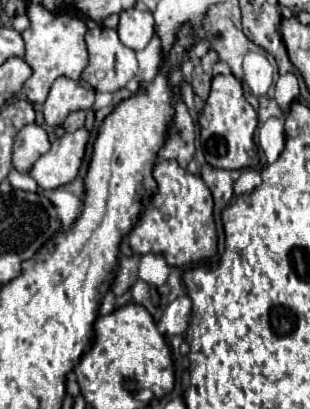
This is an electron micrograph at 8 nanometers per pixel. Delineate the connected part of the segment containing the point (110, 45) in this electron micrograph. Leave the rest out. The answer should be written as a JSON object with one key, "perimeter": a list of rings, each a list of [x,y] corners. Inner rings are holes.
{"perimeter":[[[105,25],[89,29],[85,35],[85,41],[87,41],[87,49],[89,49],[89,65],[81,73],[81,79],[87,81],[95,91],[115,93],[115,91],[123,89],[127,85],[127,81],[131,81],[135,77],[135,73],[137,73],[135,51],[125,47],[119,41],[119,35],[115,29],[109,29]]]}

